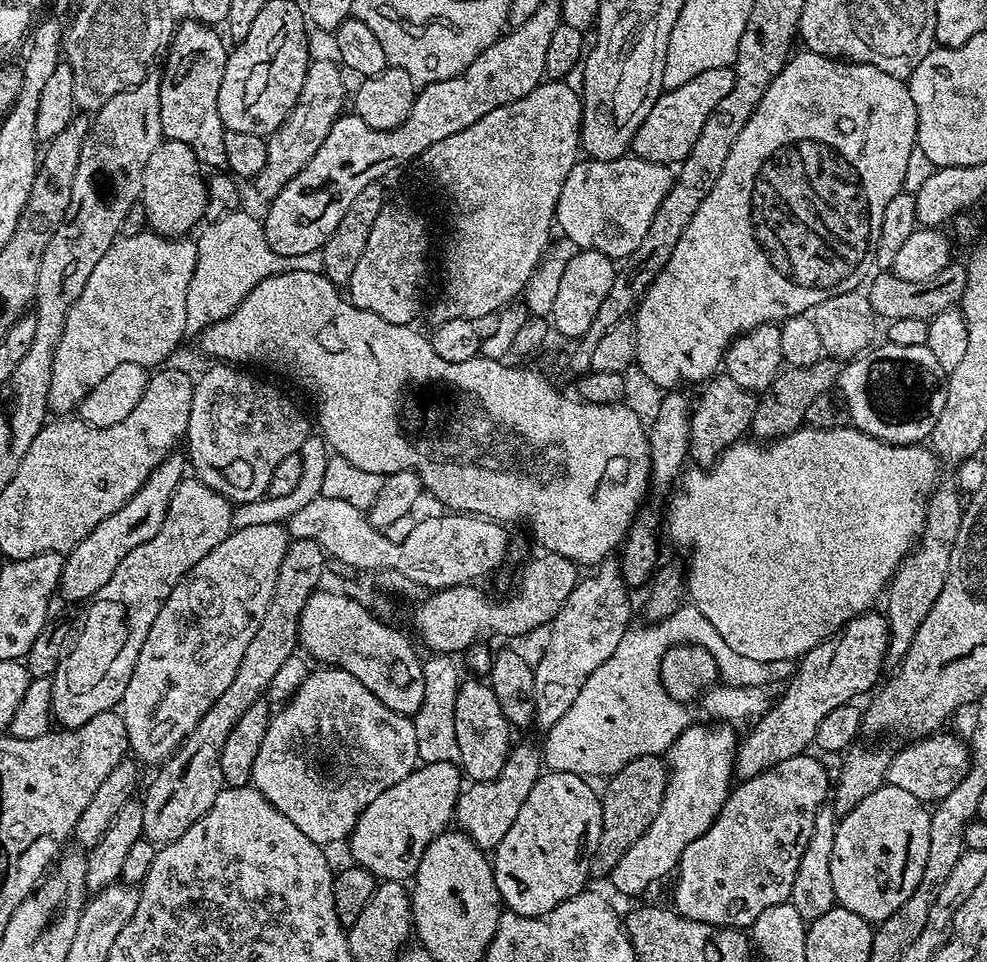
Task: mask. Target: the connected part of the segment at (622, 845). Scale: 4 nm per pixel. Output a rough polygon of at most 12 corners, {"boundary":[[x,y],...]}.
{"boundary":[[661,757],[631,760],[602,788],[591,875],[614,866],[658,818]]}

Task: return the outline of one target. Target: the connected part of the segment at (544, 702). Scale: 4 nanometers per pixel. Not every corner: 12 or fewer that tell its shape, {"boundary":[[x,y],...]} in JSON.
{"boundary":[[619,557],[577,581],[533,665],[554,727],[632,624]]}

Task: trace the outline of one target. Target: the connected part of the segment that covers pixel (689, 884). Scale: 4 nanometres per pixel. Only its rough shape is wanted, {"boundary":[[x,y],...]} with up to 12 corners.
{"boundary":[[830,776],[740,780],[675,873],[675,911],[751,929],[787,901]]}

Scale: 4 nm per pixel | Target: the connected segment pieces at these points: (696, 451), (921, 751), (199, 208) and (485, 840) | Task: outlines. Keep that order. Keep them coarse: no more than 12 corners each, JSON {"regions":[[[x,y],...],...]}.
{"regions":[[[711,377],[691,416],[689,457],[711,467],[751,429],[757,395]],[[939,732],[897,751],[887,783],[925,802],[950,794],[971,751]],[[161,140],[142,174],[148,228],[173,238],[204,220],[206,176]],[[517,741],[498,778],[467,785],[455,823],[485,852],[514,824],[544,768]]]}

